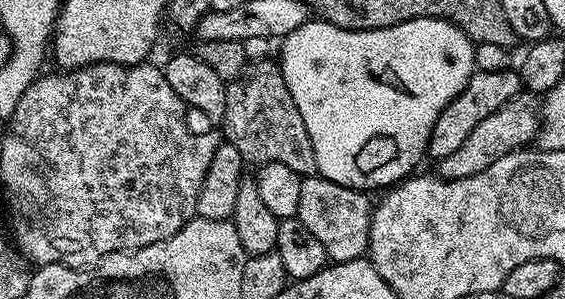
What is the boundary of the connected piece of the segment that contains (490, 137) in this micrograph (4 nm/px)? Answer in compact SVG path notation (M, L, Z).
M522 90L502 110L494 110L487 118L482 118L474 130L466 137L466 142L454 150L454 154L446 154L446 158L439 161L438 175L441 180L457 180L470 178L470 174L482 174L486 166L494 166L498 158L506 158L512 152L527 149L535 141L536 133L540 131L540 110L542 100L535 92Z

